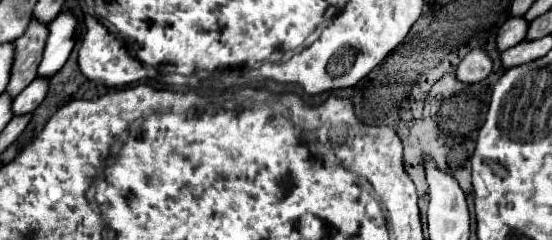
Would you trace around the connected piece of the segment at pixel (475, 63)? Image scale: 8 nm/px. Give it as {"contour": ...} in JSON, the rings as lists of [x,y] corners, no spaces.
{"contour":[[[475,48],[461,60],[457,68],[457,80],[463,84],[481,82],[491,74],[491,68],[493,68],[491,58],[481,48]]]}

